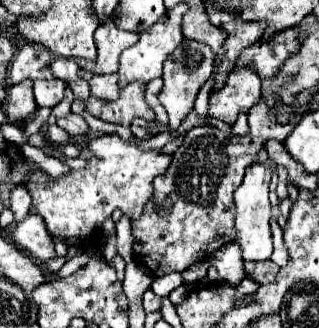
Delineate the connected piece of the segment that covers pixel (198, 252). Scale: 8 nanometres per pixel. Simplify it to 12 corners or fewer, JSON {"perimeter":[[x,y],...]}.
{"perimeter":[[260,99],[244,137],[194,127],[132,221],[134,257],[182,273],[234,241],[234,195],[298,125]]}

